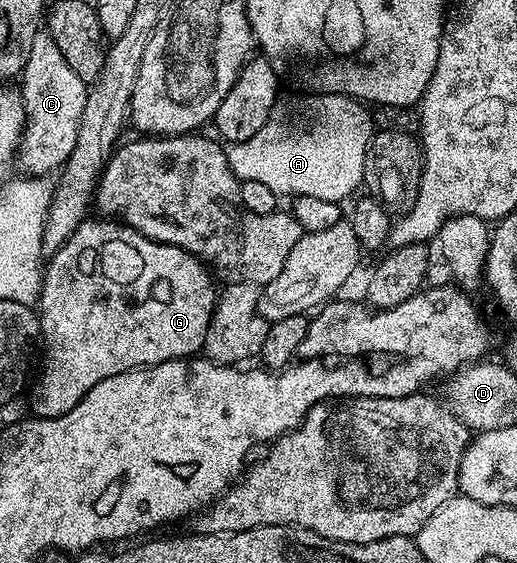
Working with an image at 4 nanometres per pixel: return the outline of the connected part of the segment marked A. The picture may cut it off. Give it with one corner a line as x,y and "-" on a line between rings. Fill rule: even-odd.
303,95
300,101
280,104
253,139
234,143
227,149
227,165
240,182
265,183
265,187
276,195
291,193
292,198
312,197
346,202
346,197
363,185
365,151
373,136
372,114
362,108
366,109
356,98
342,95

